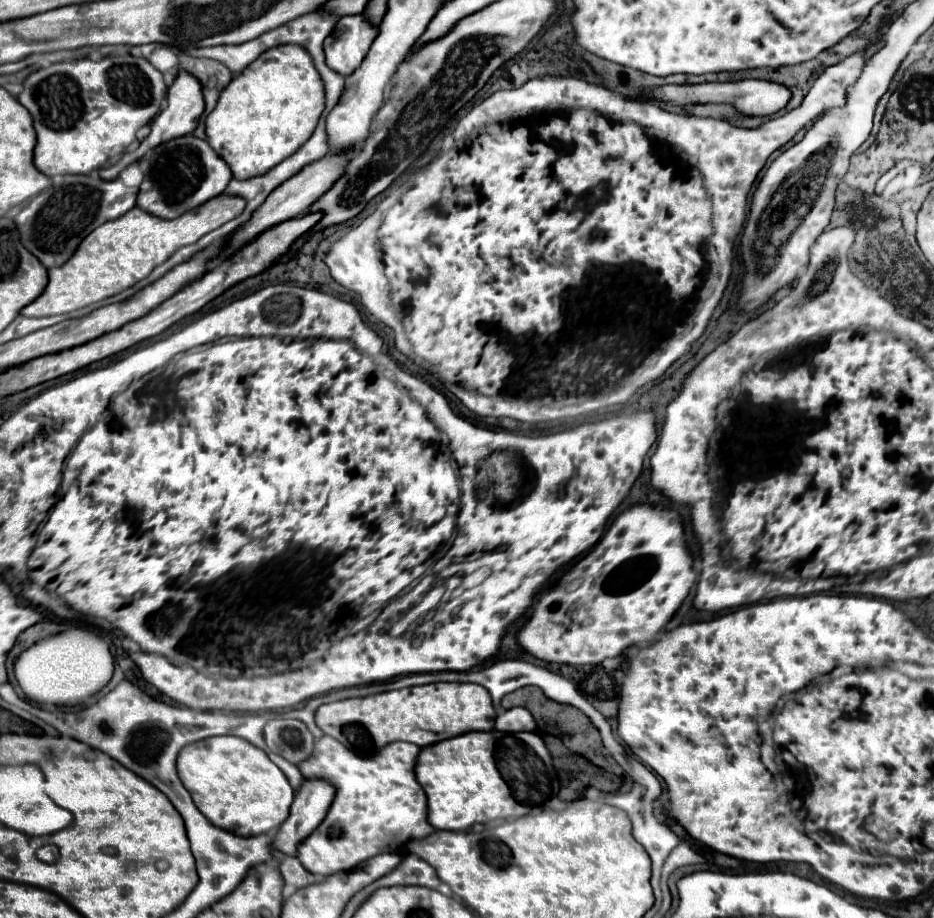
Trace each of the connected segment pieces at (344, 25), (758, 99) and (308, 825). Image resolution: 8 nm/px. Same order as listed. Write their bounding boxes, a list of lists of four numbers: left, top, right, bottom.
[[324,15,376,77],[650,79,790,117],[272,779,334,855]]

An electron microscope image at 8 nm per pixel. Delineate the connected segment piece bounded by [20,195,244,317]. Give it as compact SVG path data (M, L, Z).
M220 195L204 205L198 205L196 209L176 217L176 219L158 219L142 209L134 207L124 217L118 217L116 221L108 221L94 229L76 249L76 253L60 267L48 271L48 285L44 293L26 305L20 315L24 317L48 317L48 315L62 315L70 313L82 307L88 307L92 303L98 303L100 299L106 299L110 295L116 295L128 287L132 287L136 281L142 281L152 273L154 267L164 263L174 251L178 251L184 245L196 243L202 235L210 233L212 229L224 225L226 221L234 219L244 209L244 199Z

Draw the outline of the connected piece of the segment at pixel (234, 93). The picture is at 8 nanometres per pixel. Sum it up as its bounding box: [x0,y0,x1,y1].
[206,45,322,179]

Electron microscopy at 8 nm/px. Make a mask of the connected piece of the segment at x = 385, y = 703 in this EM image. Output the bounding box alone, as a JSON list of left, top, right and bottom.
[316,683,496,757]

